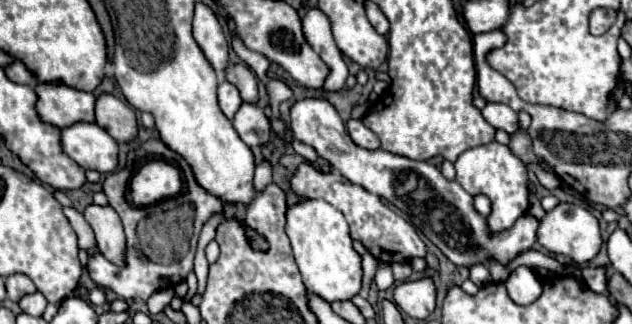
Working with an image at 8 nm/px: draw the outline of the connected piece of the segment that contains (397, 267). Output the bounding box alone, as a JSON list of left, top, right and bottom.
[391,263,413,281]

